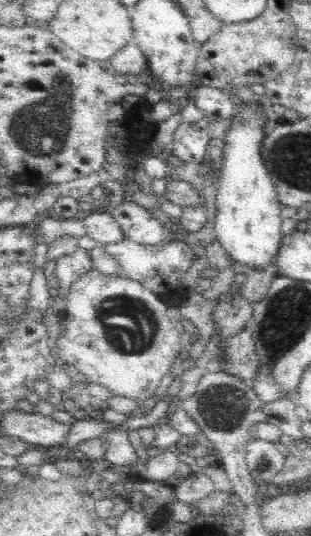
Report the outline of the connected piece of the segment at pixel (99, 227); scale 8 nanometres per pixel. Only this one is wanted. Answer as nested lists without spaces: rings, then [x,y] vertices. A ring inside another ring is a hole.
[[[109,209],[94,210],[81,216],[87,236],[99,246],[111,245],[125,240],[125,232]]]

